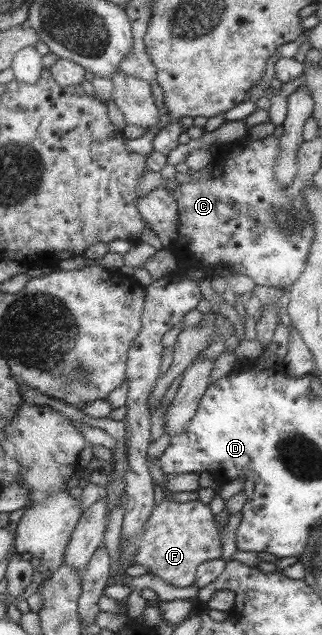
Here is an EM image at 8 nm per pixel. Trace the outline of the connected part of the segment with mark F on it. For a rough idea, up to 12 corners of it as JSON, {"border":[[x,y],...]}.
{"border":[[166,490],[134,541],[134,564],[195,585],[223,542],[210,506]]}

